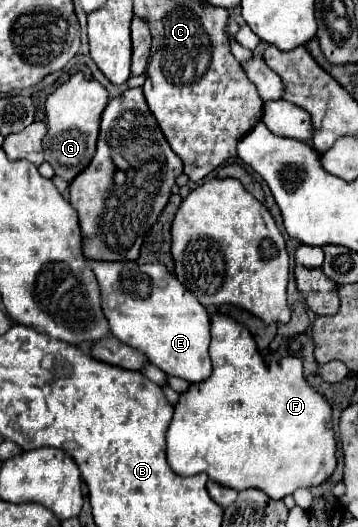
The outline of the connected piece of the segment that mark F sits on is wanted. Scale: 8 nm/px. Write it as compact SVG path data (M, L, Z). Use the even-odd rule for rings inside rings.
M211 313L211 345L209 345L209 355L211 355L211 363L213 363L213 371L205 381L199 383L191 383L187 391L179 393L179 401L173 407L173 419L169 423L167 429L167 463L169 467L177 473L177 475L199 475L199 473L207 473L209 479L221 483L223 487L235 489L235 491L243 491L249 487L257 487L263 489L269 497L273 499L283 499L285 495L291 495L295 489L299 487L311 487L311 485L321 485L325 479L329 479L329 475L333 473L337 459L335 459L335 435L333 435L333 427L331 427L331 407L329 403L313 389L307 385L307 381L303 379L303 369L301 369L301 359L297 357L285 357L279 361L277 367L269 369L263 361L263 357L257 351L255 339L251 339L251 333L245 325L237 323L235 319L221 315L221 313Z

